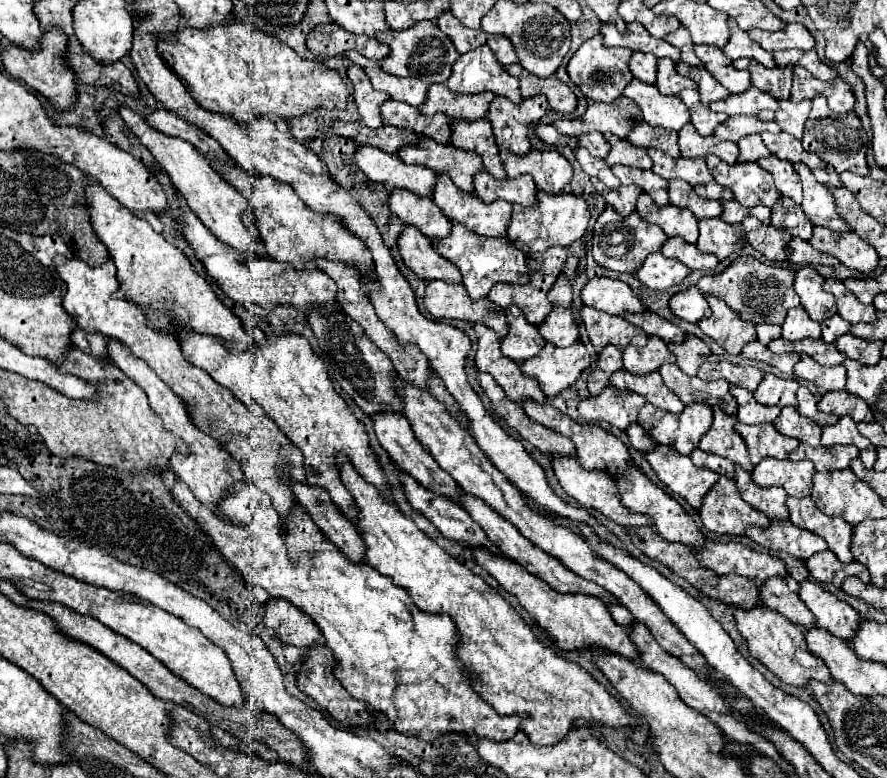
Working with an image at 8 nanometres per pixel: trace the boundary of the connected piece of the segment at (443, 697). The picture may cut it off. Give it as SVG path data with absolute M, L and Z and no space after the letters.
M175 474L171 494L173 500L185 510L185 514L193 518L205 534L211 536L213 544L219 548L225 560L235 566L247 583L261 586L273 598L289 600L319 626L321 634L325 636L327 648L337 660L335 676L343 682L345 690L351 696L365 700L373 710L389 716L391 728L403 734L415 734L423 740L431 740L447 732L485 736L497 742L515 736L525 714L499 716L493 706L489 706L471 688L469 678L461 670L461 664L455 656L457 632L453 620L447 614L427 614L417 610L409 594L403 588L395 586L391 578L379 574L373 566L355 566L355 562L347 562L347 558L343 558L343 554L339 554L339 550L335 550L335 546L327 542L327 536L319 530L319 526L315 526L311 516L297 500L293 502L287 516L281 516L273 508L267 492L261 492L247 480L237 480L219 500L217 510L211 510L203 506L195 498L195 494L191 494L191 490L183 482L179 482Z

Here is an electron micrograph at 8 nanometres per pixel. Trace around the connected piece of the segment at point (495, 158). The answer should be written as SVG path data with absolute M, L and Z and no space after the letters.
M483 118L483 122L451 122L451 144L457 148L475 150L483 158L483 166L493 178L505 178L493 126L487 118Z

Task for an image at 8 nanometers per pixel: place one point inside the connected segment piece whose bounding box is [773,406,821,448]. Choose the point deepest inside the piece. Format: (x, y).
(791, 423)

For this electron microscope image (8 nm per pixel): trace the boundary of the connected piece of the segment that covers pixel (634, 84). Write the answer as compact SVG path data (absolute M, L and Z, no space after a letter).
M633 78L623 96L631 98L643 112L643 120L651 126L663 126L669 130L681 130L691 118L687 106L677 96L663 96L655 84L645 84Z

